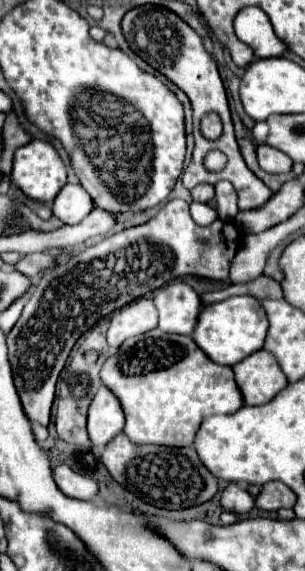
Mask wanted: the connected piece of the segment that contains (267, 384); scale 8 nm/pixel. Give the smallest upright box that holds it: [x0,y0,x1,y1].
[233,349,289,405]

